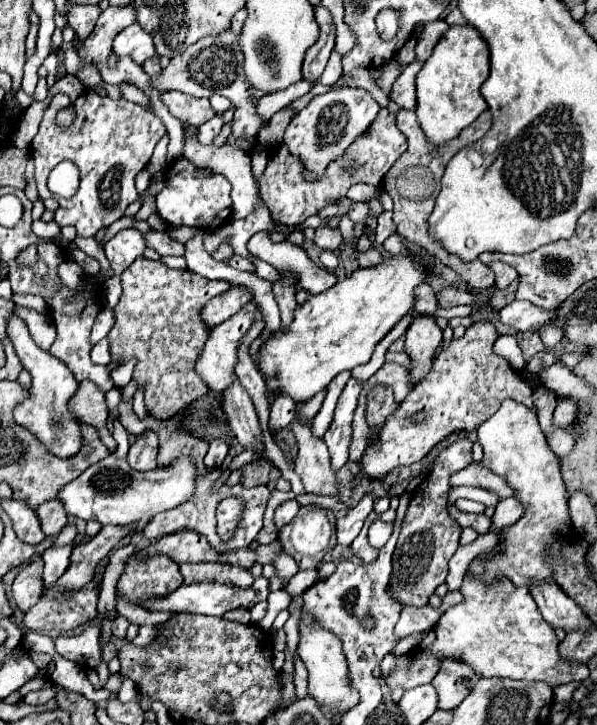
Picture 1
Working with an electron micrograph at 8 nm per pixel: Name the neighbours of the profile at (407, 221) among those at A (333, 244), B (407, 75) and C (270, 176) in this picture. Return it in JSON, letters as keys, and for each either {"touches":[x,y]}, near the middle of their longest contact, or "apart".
{"A":"apart","B":{"touches":[407,109]},"C":{"touches":[401,154]}}

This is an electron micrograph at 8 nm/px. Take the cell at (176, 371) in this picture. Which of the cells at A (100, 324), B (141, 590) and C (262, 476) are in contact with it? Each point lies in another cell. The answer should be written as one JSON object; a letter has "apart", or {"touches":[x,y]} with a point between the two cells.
{"A":{"touches":[113,323]},"B":"apart","C":"apart"}

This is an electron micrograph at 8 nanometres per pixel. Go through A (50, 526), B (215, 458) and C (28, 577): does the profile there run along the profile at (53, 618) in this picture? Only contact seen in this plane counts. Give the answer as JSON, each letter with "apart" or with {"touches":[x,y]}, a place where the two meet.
{"A":"apart","B":"apart","C":{"touches":[34,605]}}

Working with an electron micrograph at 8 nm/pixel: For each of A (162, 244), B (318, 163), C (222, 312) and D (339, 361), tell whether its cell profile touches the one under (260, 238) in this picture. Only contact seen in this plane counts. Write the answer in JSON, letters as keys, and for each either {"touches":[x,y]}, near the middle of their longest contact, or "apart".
{"A":"apart","B":"apart","C":"apart","D":{"touches":[326,289]}}

